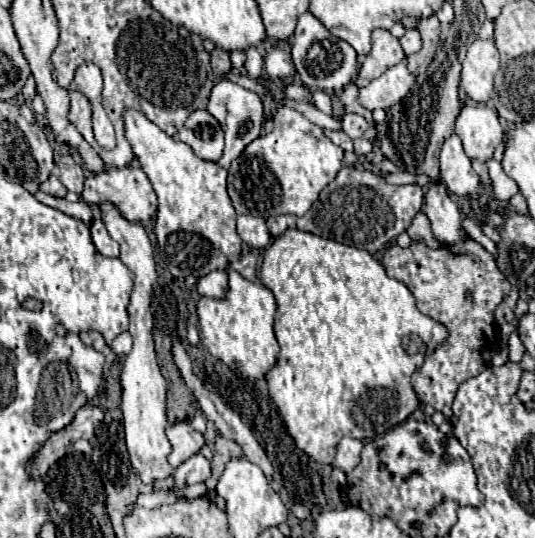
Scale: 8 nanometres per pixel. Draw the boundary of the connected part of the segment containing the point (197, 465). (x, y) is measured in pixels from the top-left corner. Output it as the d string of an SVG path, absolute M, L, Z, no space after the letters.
M192 455L188 461L184 461L178 469L174 469L174 479L176 485L194 485L194 483L204 483L210 477L210 461L206 457Z

